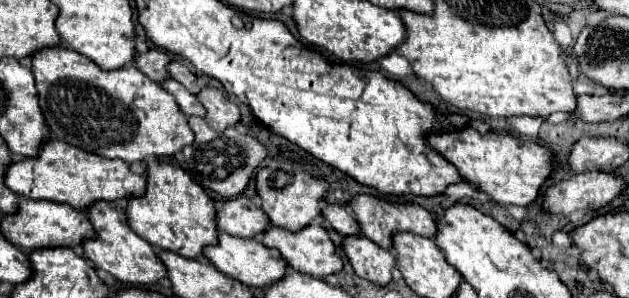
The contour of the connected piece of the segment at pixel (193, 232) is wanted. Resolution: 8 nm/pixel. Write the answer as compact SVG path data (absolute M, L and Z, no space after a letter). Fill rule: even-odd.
M157 159L147 163L147 193L143 197L131 197L127 203L131 229L153 247L173 251L187 259L199 259L203 255L203 247L217 245L217 211L213 199L181 167Z

